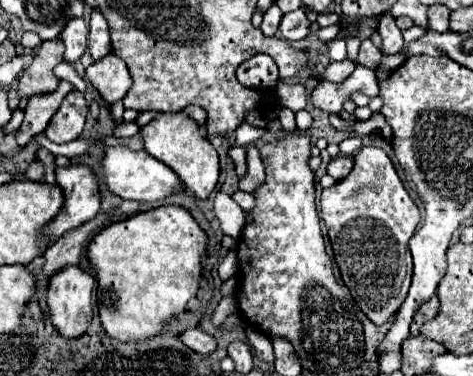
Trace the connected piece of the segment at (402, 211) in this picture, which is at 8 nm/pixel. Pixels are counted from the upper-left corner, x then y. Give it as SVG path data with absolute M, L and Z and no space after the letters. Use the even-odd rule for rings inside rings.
M361 147L353 161L355 165L345 179L323 189L321 219L327 225L343 283L361 311L375 325L383 325L407 297L413 275L407 241L415 233L421 215L383 149ZM355 193L363 197L353 197Z

